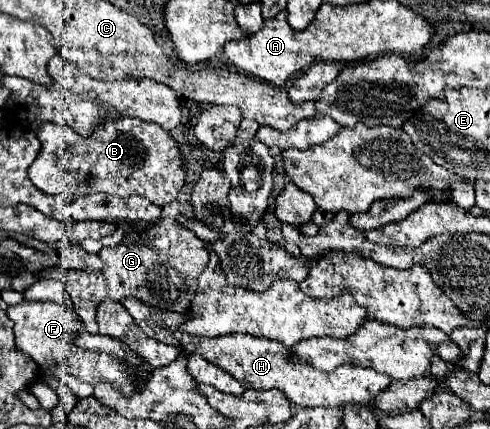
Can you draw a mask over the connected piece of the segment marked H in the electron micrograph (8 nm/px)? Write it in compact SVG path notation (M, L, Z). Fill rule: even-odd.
M234 333L234 335L218 337L218 339L200 339L198 353L210 363L220 365L244 387L248 389L250 387L252 389L276 387L288 397L288 401L300 407L340 407L346 403L368 407L392 383L392 379L384 377L384 373L376 373L366 367L340 365L336 371L324 373L304 363L292 363L288 359L288 349L284 345L276 341L266 341L266 339L252 337L252 335L244 335L244 333Z

